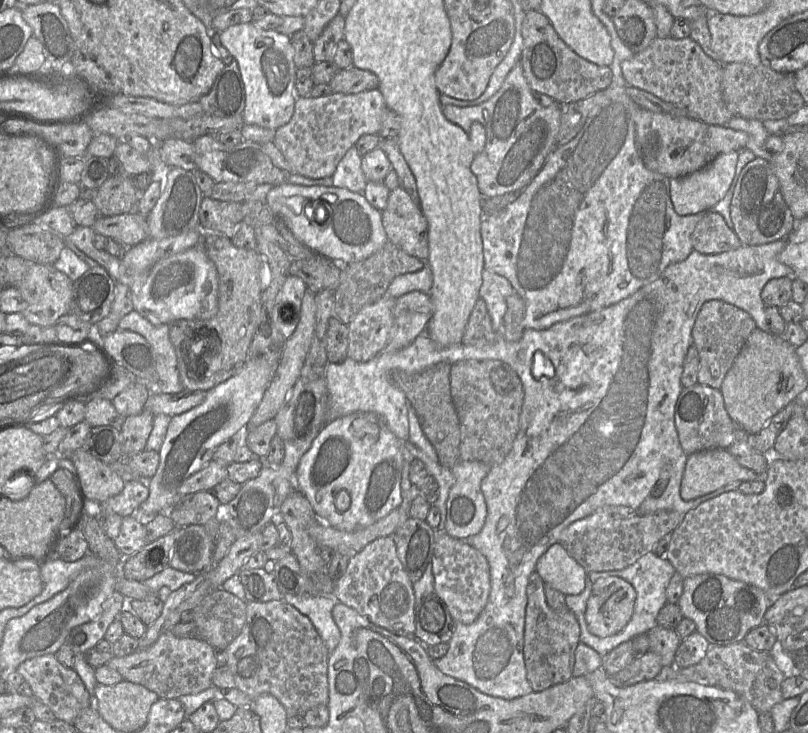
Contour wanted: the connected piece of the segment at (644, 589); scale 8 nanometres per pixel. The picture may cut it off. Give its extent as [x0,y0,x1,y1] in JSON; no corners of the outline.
[565,551,676,657]

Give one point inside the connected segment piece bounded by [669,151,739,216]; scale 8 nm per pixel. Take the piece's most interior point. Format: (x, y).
(697, 192)

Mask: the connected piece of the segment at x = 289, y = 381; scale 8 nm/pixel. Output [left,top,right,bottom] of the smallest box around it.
[246,288,315,430]

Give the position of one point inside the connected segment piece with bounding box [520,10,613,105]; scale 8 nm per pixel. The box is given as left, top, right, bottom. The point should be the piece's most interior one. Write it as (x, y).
(550, 67)

